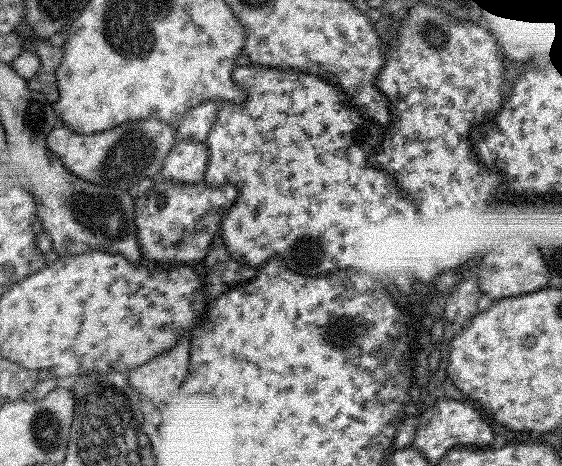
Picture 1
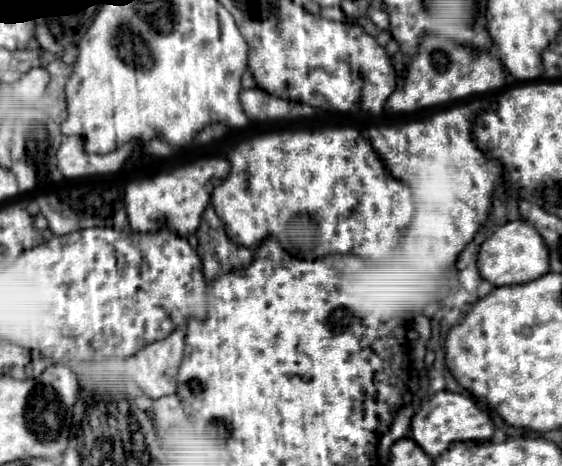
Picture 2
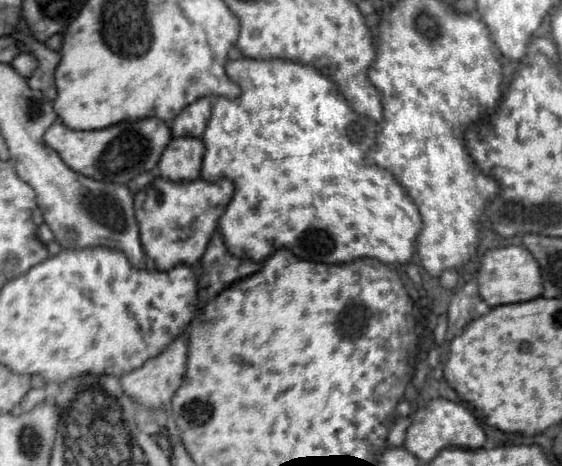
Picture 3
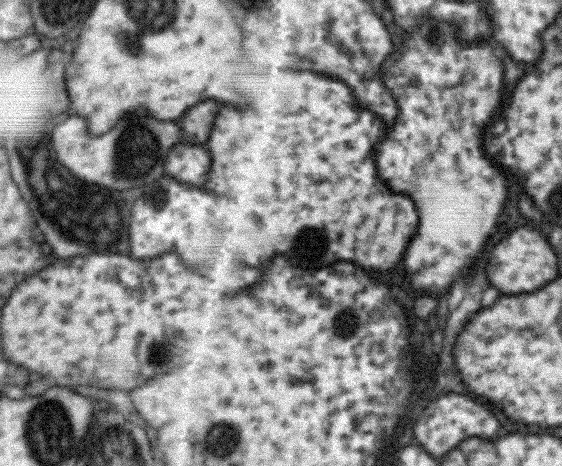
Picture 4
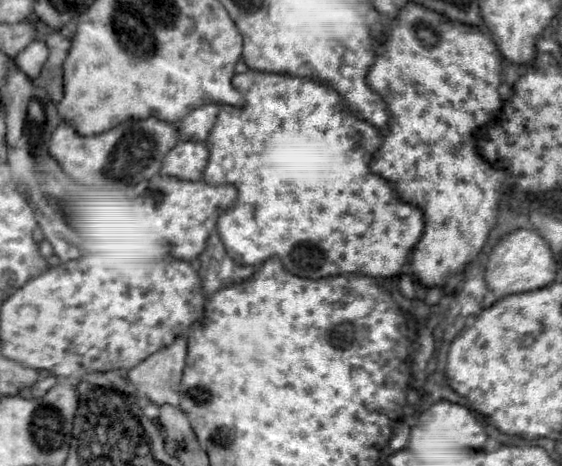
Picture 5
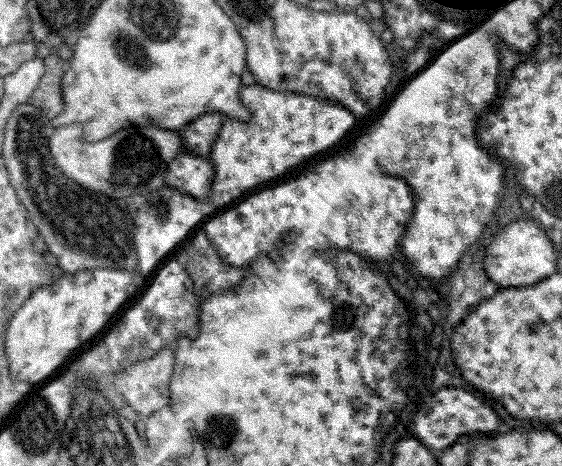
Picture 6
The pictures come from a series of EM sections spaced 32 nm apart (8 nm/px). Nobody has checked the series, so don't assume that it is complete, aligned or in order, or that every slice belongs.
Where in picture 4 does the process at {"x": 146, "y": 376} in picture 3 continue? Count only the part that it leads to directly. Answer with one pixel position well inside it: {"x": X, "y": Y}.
{"x": 163, "y": 398}

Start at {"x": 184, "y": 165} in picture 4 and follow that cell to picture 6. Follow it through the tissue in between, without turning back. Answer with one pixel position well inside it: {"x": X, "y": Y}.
{"x": 189, "y": 173}

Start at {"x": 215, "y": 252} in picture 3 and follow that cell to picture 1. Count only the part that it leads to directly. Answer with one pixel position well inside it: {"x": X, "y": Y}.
{"x": 222, "y": 272}

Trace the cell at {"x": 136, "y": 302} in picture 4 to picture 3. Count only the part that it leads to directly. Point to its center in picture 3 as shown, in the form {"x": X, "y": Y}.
{"x": 92, "y": 310}

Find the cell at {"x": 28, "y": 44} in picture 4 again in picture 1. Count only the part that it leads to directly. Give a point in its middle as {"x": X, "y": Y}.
{"x": 3, "y": 48}

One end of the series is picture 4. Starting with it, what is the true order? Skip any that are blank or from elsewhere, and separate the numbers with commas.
4, 6, 2, 5, 1, 3

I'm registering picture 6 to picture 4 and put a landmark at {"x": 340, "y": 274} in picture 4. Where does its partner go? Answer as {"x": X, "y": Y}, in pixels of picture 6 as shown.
{"x": 336, "y": 263}

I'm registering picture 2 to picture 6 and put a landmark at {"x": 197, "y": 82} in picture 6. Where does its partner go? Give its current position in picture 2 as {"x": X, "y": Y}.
{"x": 198, "y": 81}

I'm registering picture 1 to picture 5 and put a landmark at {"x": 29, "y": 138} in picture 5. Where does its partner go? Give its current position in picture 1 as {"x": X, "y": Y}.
{"x": 29, "y": 135}

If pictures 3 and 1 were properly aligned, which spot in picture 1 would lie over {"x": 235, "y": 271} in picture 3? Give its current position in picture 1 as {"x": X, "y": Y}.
{"x": 234, "y": 273}

